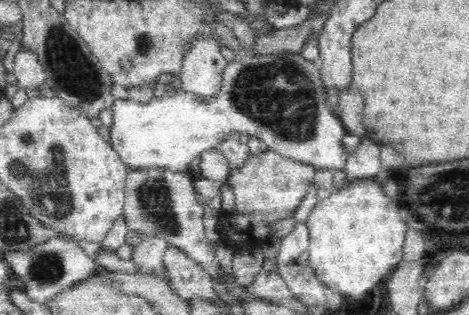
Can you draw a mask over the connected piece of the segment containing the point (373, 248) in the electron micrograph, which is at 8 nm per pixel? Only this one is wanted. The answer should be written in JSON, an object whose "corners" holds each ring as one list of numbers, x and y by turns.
{"corners":[[371,179,355,181,351,186,334,190,322,198,306,218,310,232,308,265,323,285,345,297,365,298,379,282,387,279,403,260,405,235,408,227,401,220,399,202,389,201,383,189]]}

